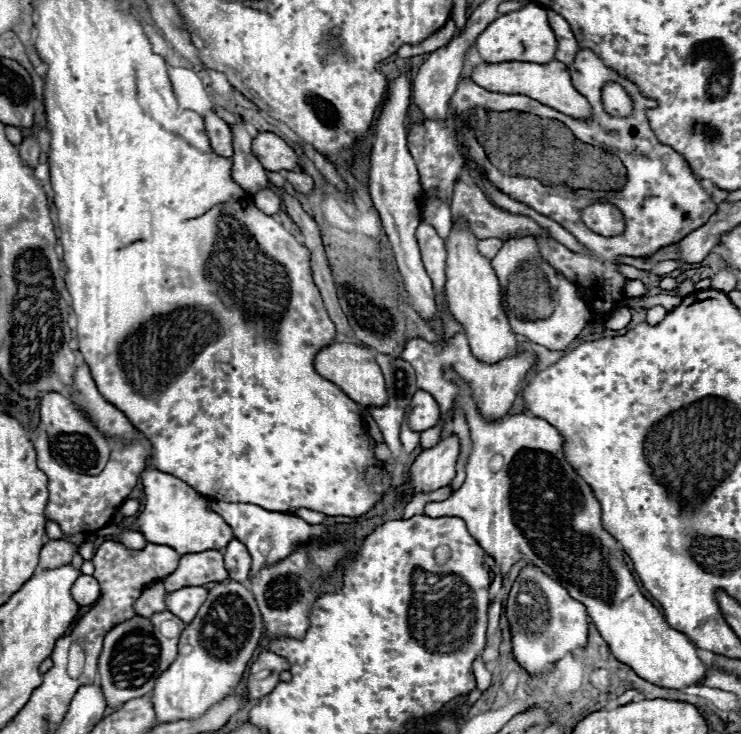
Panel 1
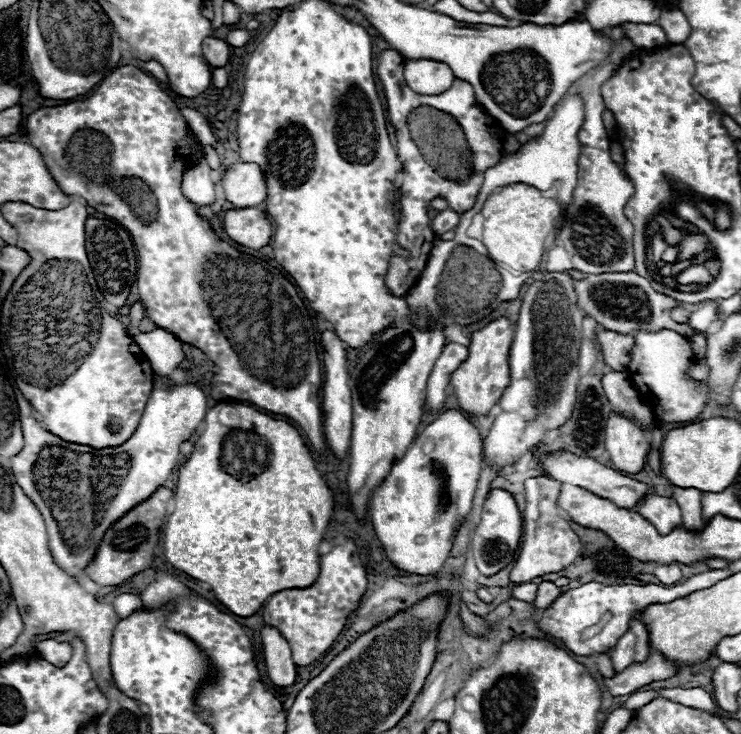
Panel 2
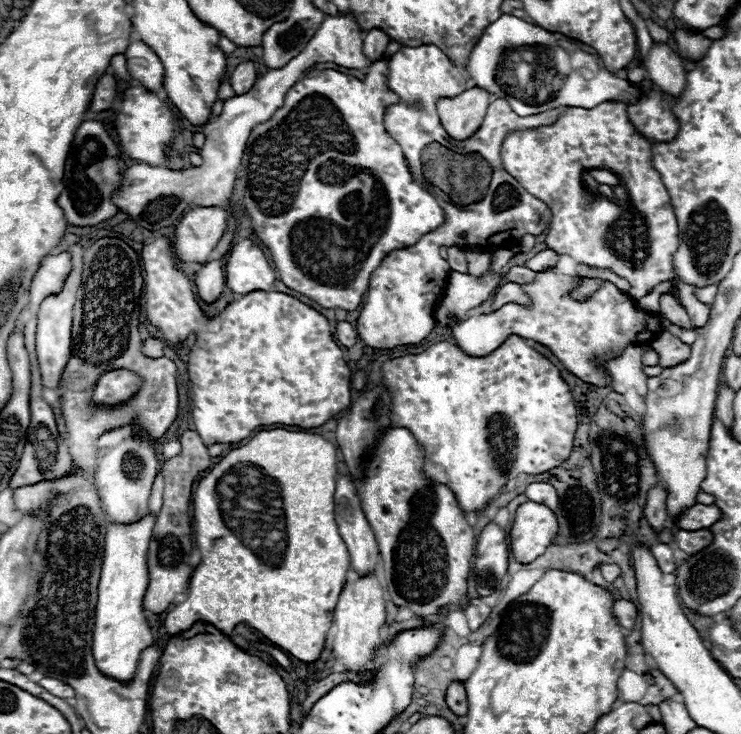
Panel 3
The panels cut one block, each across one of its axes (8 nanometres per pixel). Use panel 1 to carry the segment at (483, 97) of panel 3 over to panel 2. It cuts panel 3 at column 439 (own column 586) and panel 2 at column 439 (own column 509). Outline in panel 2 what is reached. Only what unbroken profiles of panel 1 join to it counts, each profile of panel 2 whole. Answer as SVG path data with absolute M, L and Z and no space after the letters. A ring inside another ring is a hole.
M404 58L404 78L414 92L428 94L428 96L446 92L454 82L452 70L446 64L434 60Z

